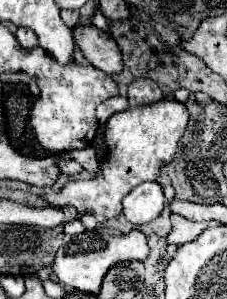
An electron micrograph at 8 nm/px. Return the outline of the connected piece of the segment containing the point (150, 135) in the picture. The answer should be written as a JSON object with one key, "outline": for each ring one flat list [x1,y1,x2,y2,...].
{"outline":[[165,98,151,106,129,108,127,112,113,114,105,128,107,156,99,162,99,172,89,180,69,180,59,192,43,194,41,198,57,208,77,208,77,218,83,214,95,214,97,222,103,224,113,220,121,212,121,200,141,182,153,182,161,176,161,166,167,166,177,152,177,144,187,128,189,112,185,104]]}

